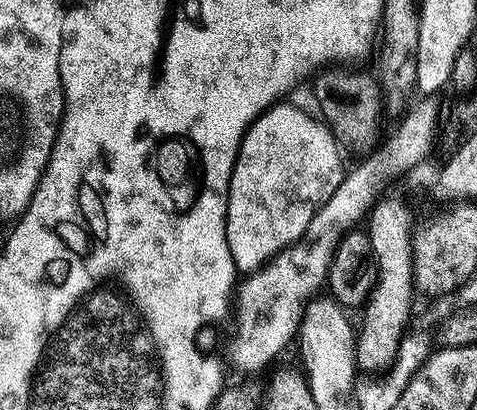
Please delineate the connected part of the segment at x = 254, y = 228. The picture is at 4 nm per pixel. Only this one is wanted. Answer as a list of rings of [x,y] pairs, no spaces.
[[[285,104],[270,106],[250,124],[233,164],[225,227],[227,248],[231,248],[233,265],[238,271],[256,272],[282,250],[302,241],[314,225],[317,209],[339,188],[347,173],[347,166],[341,163],[342,147],[324,121],[313,119],[297,106],[281,105]]]

